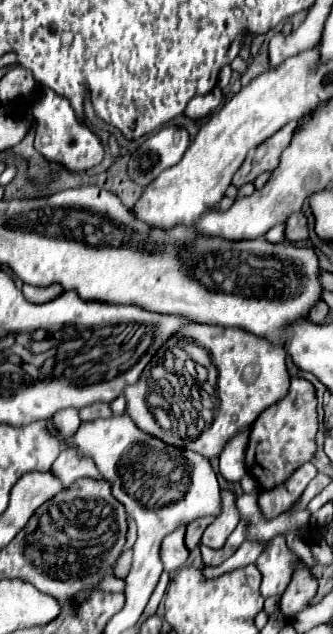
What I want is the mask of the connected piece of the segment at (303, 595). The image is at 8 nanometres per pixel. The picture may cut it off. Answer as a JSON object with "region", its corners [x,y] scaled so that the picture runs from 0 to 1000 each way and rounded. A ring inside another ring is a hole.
{"region":[[[904,891],[898,901],[880,907],[880,916],[868,920],[862,932],[844,942],[838,951],[844,964],[862,973],[886,973],[886,967],[898,967],[928,954],[928,948],[946,942],[946,932],[952,932],[952,916],[940,913],[928,894]]]}

